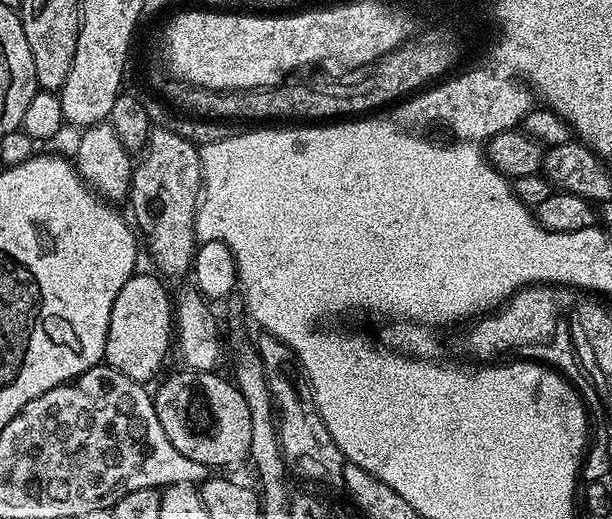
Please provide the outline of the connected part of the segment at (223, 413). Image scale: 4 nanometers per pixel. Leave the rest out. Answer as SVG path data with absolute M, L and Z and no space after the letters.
M189 371L170 377L156 392L153 400L158 414L158 420L164 428L164 433L172 446L181 452L182 456L211 468L230 466L249 457L252 438L252 420L250 409L241 392L233 381L218 376L215 371Z

